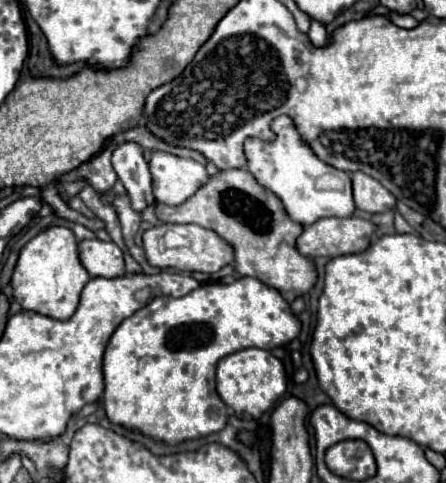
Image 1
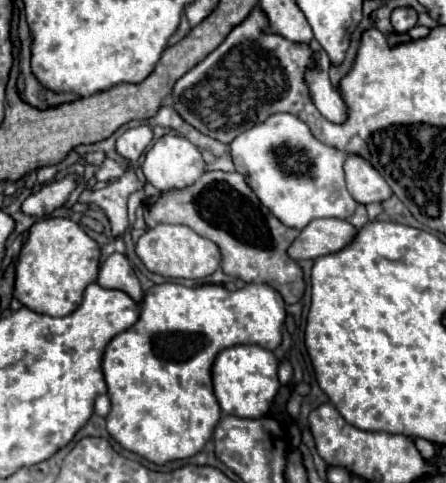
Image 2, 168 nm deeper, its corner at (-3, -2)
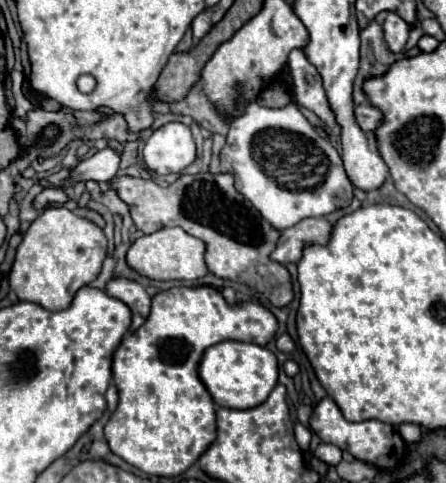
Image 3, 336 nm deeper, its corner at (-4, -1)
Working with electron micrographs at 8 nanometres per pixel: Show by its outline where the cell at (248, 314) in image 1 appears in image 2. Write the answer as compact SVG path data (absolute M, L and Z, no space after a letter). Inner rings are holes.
M182 284L152 286L142 300L138 322L114 336L104 352L102 370L110 398L106 428L110 436L126 450L156 464L190 458L200 452L212 438L222 412L212 388L212 364L216 356L238 344L256 344L274 352L282 344L284 318L286 304L268 284L246 284L234 292L218 284L204 284L196 288L186 288Z

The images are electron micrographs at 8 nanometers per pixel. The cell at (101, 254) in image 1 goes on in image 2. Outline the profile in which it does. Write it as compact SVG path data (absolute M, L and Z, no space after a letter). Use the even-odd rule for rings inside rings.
M110 254L106 258L106 262L102 264L100 268L100 274L98 274L98 284L102 288L116 288L116 290L124 290L126 294L130 294L136 302L142 300L142 288L140 288L140 282L128 262L128 258L124 254Z

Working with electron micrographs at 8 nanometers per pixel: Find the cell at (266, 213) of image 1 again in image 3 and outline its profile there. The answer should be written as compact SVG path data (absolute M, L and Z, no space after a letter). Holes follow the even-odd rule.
M229 173L181 175L169 187L159 187L153 179L121 175L111 181L111 189L129 205L133 223L145 235L165 227L181 227L207 245L205 263L215 277L245 283L261 293L273 307L285 307L293 299L289 271L269 257L279 239L279 231L273 229L233 187L233 177Z

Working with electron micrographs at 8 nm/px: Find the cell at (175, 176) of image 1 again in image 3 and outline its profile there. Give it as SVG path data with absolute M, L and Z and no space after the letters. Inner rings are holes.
M177 121L159 127L145 141L143 159L145 165L157 175L183 171L195 161L195 143L191 129Z

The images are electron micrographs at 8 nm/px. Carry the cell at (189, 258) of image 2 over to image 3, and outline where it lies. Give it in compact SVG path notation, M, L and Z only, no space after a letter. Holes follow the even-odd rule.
M167 227L157 233L135 239L127 251L127 265L139 275L155 281L199 279L209 273L205 265L205 243L197 237L191 237L181 227Z

